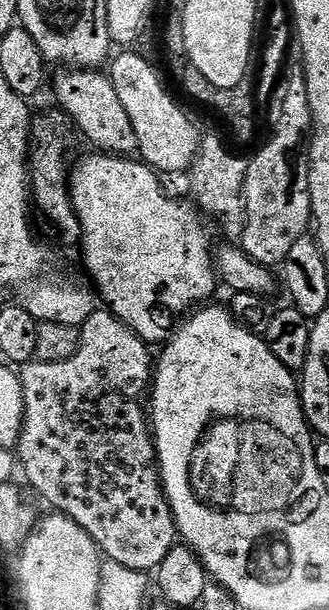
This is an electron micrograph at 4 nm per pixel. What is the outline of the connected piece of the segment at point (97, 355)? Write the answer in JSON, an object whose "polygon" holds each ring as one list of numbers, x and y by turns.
{"polygon":[[105,307,95,308,92,315,80,326,80,347,72,359,64,359,60,363,33,360,20,369,22,380,24,413,22,430,16,448,16,457,20,462,20,469,26,472,30,485,47,501,51,510,64,514,74,520,86,534,97,543,99,550,109,560,120,563,124,567,141,569,143,571,157,570,160,563,172,551,176,544,176,530,174,516,170,505,166,502,166,492,162,490,162,477,158,473,158,453,154,450,154,434,151,422,148,420,148,409,144,404,144,394,152,384,152,349,145,341,132,331,117,315]]}

